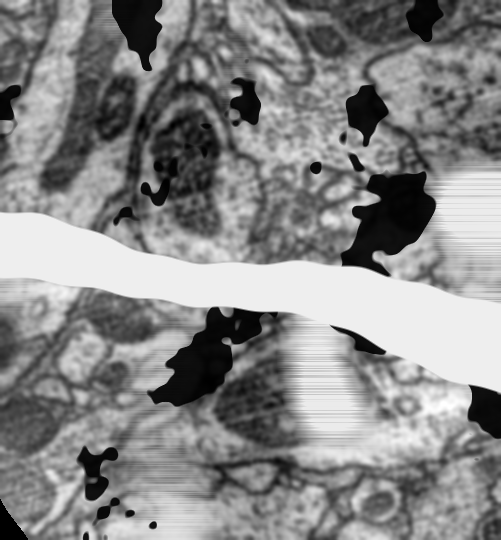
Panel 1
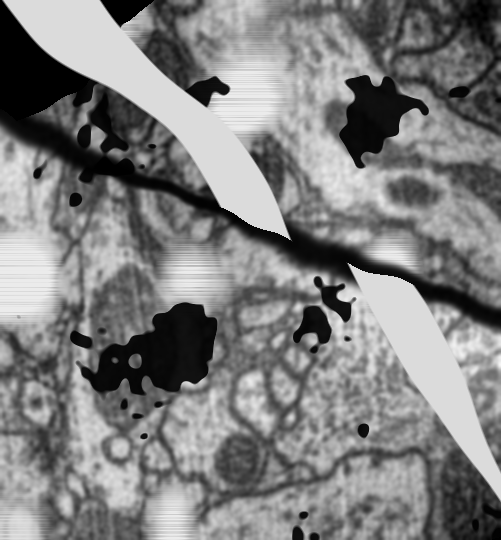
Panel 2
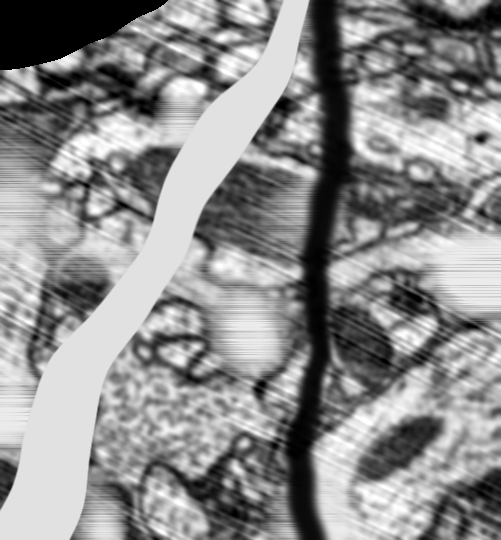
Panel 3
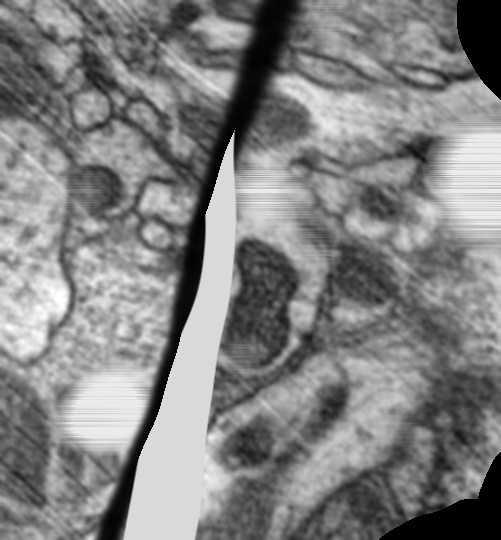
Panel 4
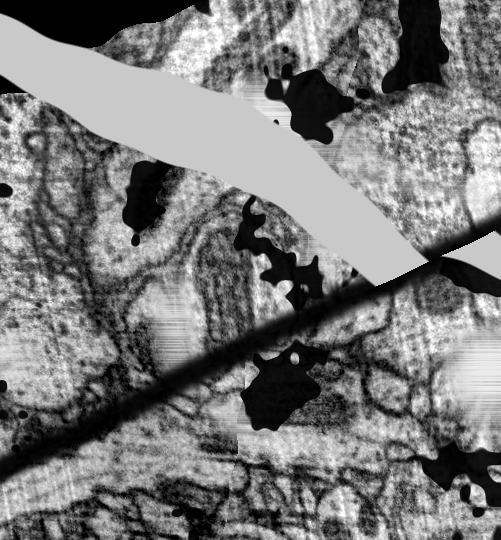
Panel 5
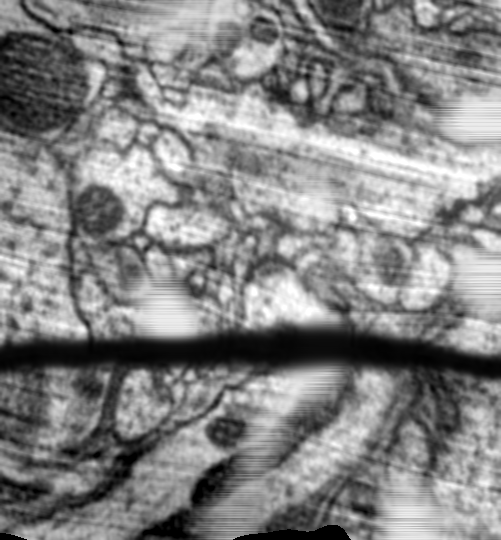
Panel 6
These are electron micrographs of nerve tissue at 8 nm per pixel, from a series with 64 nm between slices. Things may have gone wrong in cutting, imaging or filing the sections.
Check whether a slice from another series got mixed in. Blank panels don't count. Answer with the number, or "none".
none

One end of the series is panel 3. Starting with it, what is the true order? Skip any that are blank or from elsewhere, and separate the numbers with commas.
3, 2, 1, 4, 5, 6

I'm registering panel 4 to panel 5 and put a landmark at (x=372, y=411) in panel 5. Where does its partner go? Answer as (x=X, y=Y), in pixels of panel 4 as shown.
(x=163, y=110)

